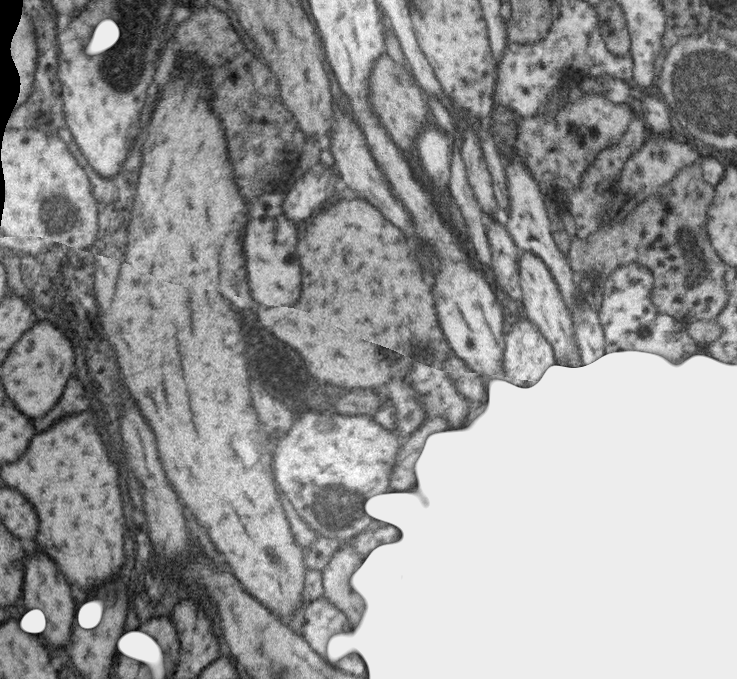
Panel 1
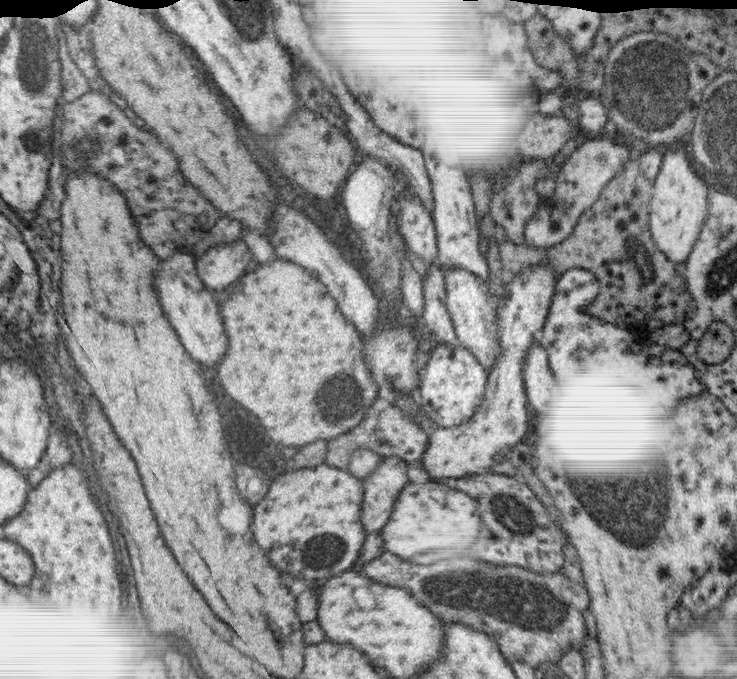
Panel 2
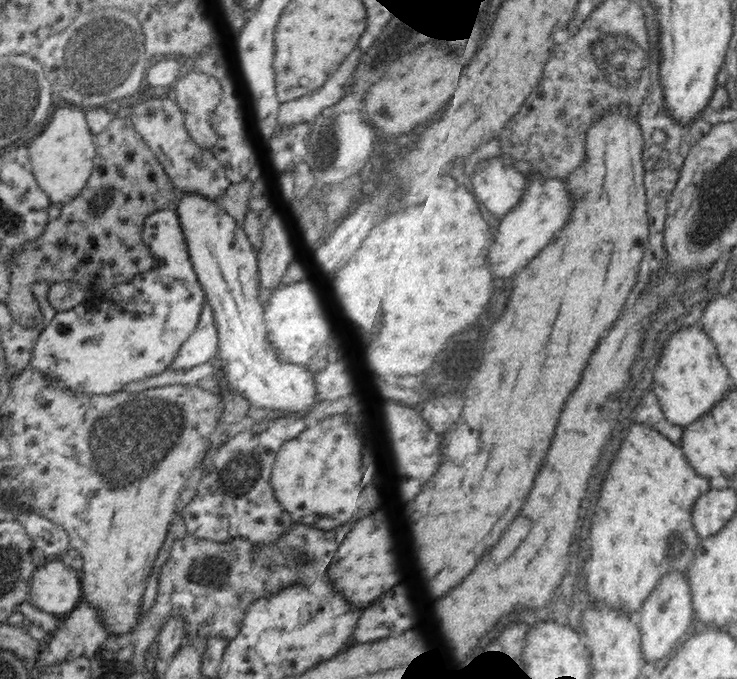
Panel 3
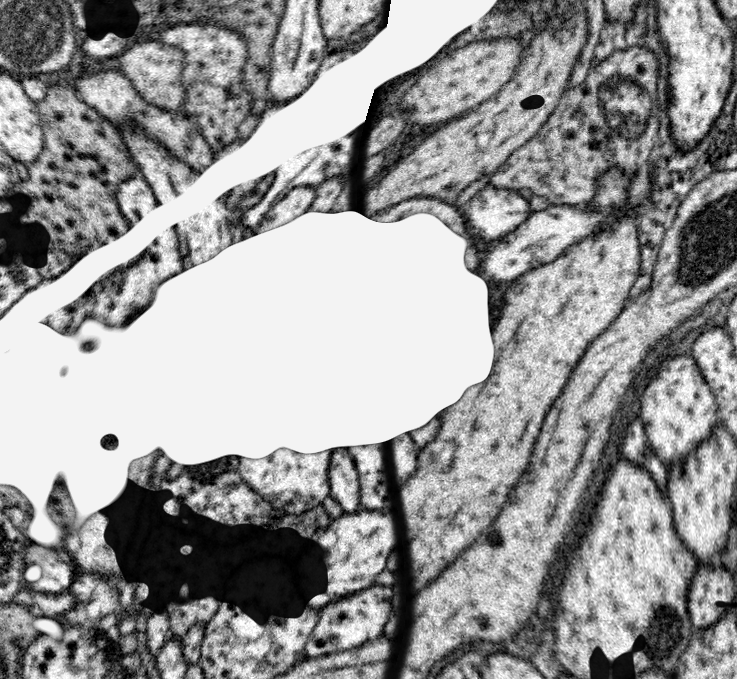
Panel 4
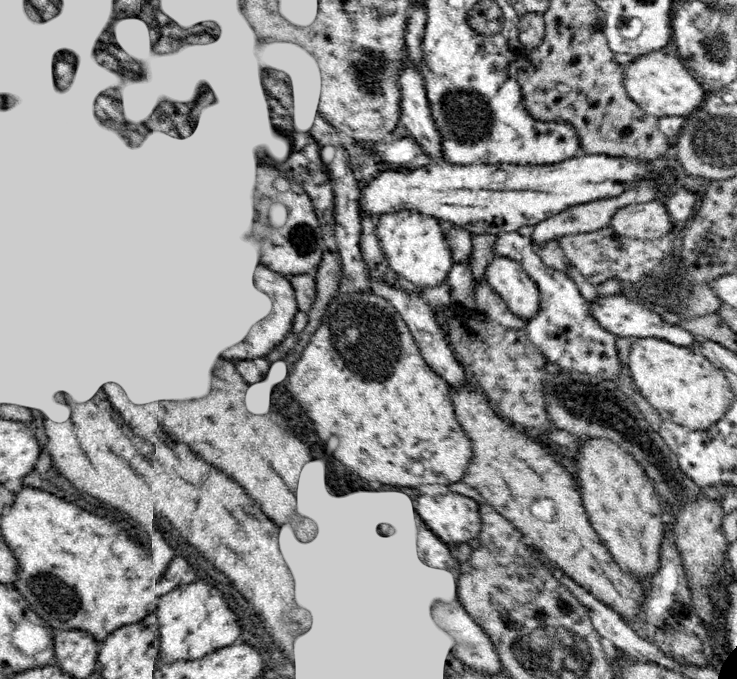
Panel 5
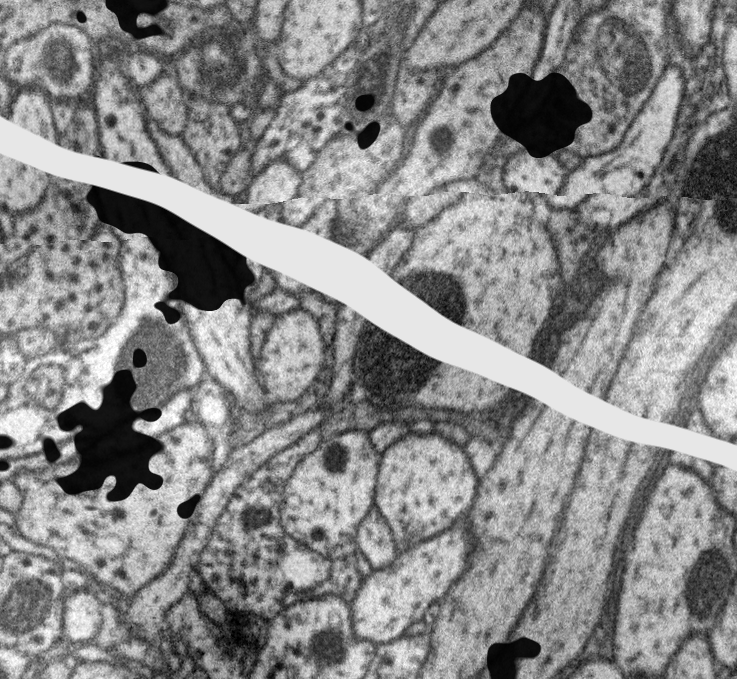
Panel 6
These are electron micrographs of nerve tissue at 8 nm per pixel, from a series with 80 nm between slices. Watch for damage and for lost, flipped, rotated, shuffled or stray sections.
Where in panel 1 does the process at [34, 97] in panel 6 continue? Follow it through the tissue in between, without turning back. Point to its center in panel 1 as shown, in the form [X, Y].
[734, 218]

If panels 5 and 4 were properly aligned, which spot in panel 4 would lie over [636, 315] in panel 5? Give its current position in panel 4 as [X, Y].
[292, 37]

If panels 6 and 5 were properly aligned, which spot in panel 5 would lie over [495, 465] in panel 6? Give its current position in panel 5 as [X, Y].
[235, 378]

